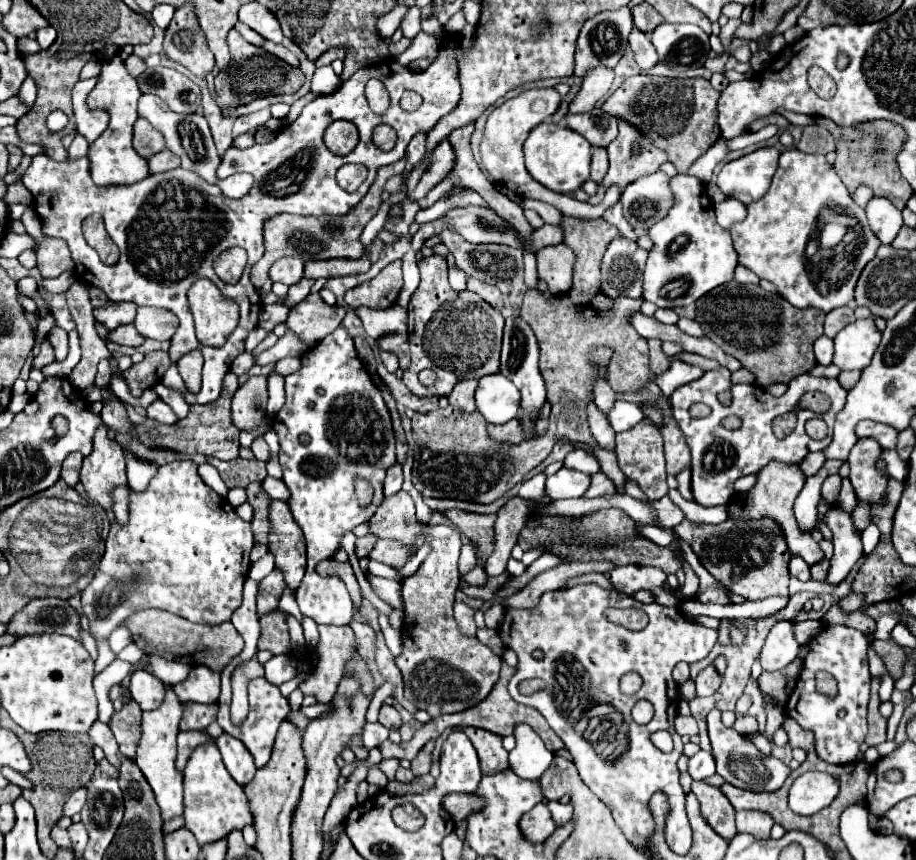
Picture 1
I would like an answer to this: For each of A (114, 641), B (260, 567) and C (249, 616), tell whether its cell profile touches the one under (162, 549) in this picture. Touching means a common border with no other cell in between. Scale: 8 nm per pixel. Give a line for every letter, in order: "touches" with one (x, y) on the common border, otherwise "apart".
A: touches (113, 630)
B: touches (249, 570)
C: touches (241, 600)

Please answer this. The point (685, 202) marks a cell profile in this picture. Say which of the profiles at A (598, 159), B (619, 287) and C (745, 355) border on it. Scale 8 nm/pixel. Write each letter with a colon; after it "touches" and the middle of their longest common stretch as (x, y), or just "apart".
A: apart
B: touches (642, 273)
C: touches (712, 289)

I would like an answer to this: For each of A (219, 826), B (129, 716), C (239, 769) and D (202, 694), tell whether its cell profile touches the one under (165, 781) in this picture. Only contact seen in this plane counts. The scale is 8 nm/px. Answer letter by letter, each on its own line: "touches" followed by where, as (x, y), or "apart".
A: touches (182, 793)
B: touches (138, 735)
C: apart
D: touches (176, 695)

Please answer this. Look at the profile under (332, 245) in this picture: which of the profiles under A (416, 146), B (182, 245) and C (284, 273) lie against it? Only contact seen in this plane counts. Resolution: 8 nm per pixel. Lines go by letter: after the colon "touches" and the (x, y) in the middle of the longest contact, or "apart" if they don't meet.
A: touches (405, 165)
B: touches (308, 215)
C: touches (278, 259)

